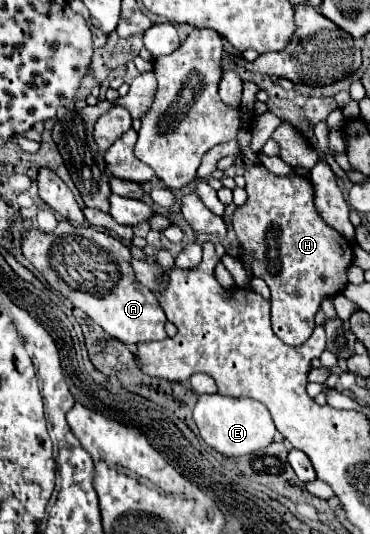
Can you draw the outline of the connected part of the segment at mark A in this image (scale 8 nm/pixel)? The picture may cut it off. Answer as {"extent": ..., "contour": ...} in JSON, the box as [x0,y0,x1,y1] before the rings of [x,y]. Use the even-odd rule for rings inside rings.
{"extent":[23,220,165,344],"contour":[[[61,220],[53,234],[31,230],[23,234],[23,256],[43,274],[49,286],[81,308],[109,336],[123,344],[165,340],[165,312],[153,292],[137,282],[129,248],[107,232]]]}

